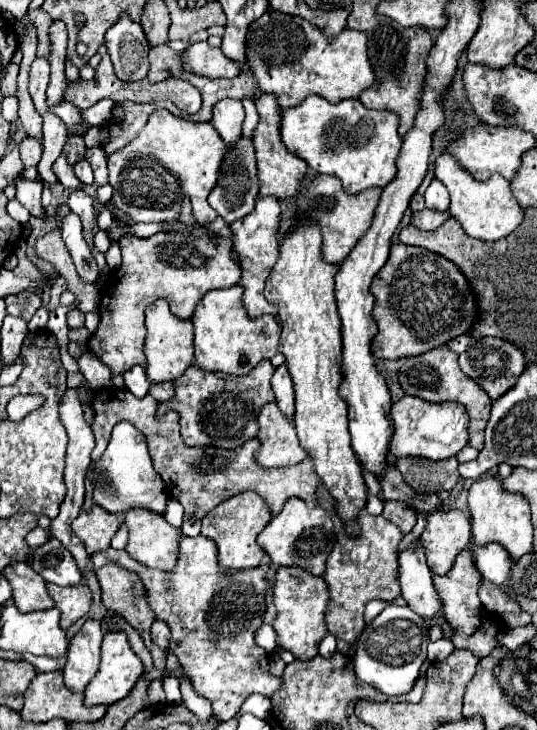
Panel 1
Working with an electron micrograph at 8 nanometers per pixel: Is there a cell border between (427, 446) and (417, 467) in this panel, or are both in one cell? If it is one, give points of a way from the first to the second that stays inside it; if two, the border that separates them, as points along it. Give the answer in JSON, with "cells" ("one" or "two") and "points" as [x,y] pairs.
{"cells":"two","points":[[397,459],[403,457],[422,457],[438,461],[451,458],[452,456],[456,456]]}

